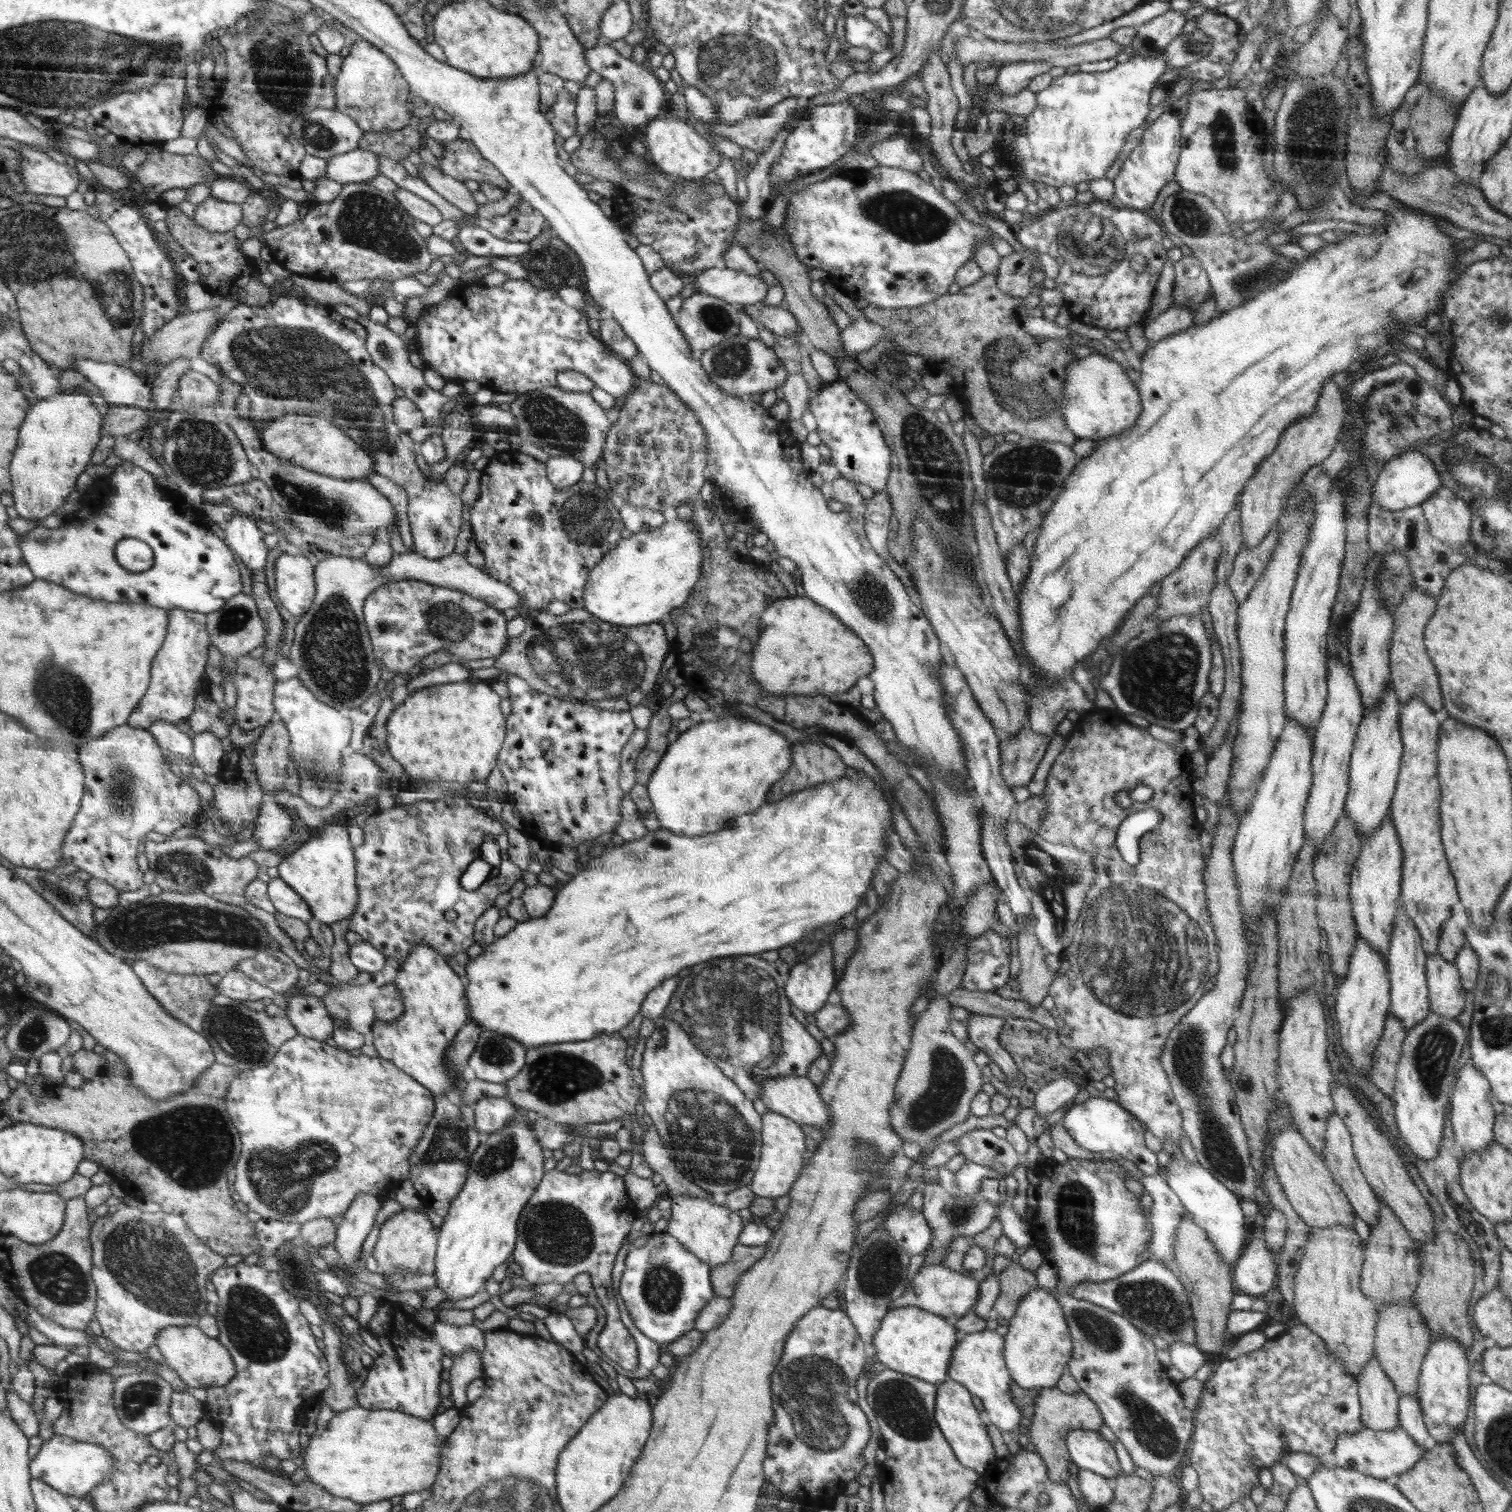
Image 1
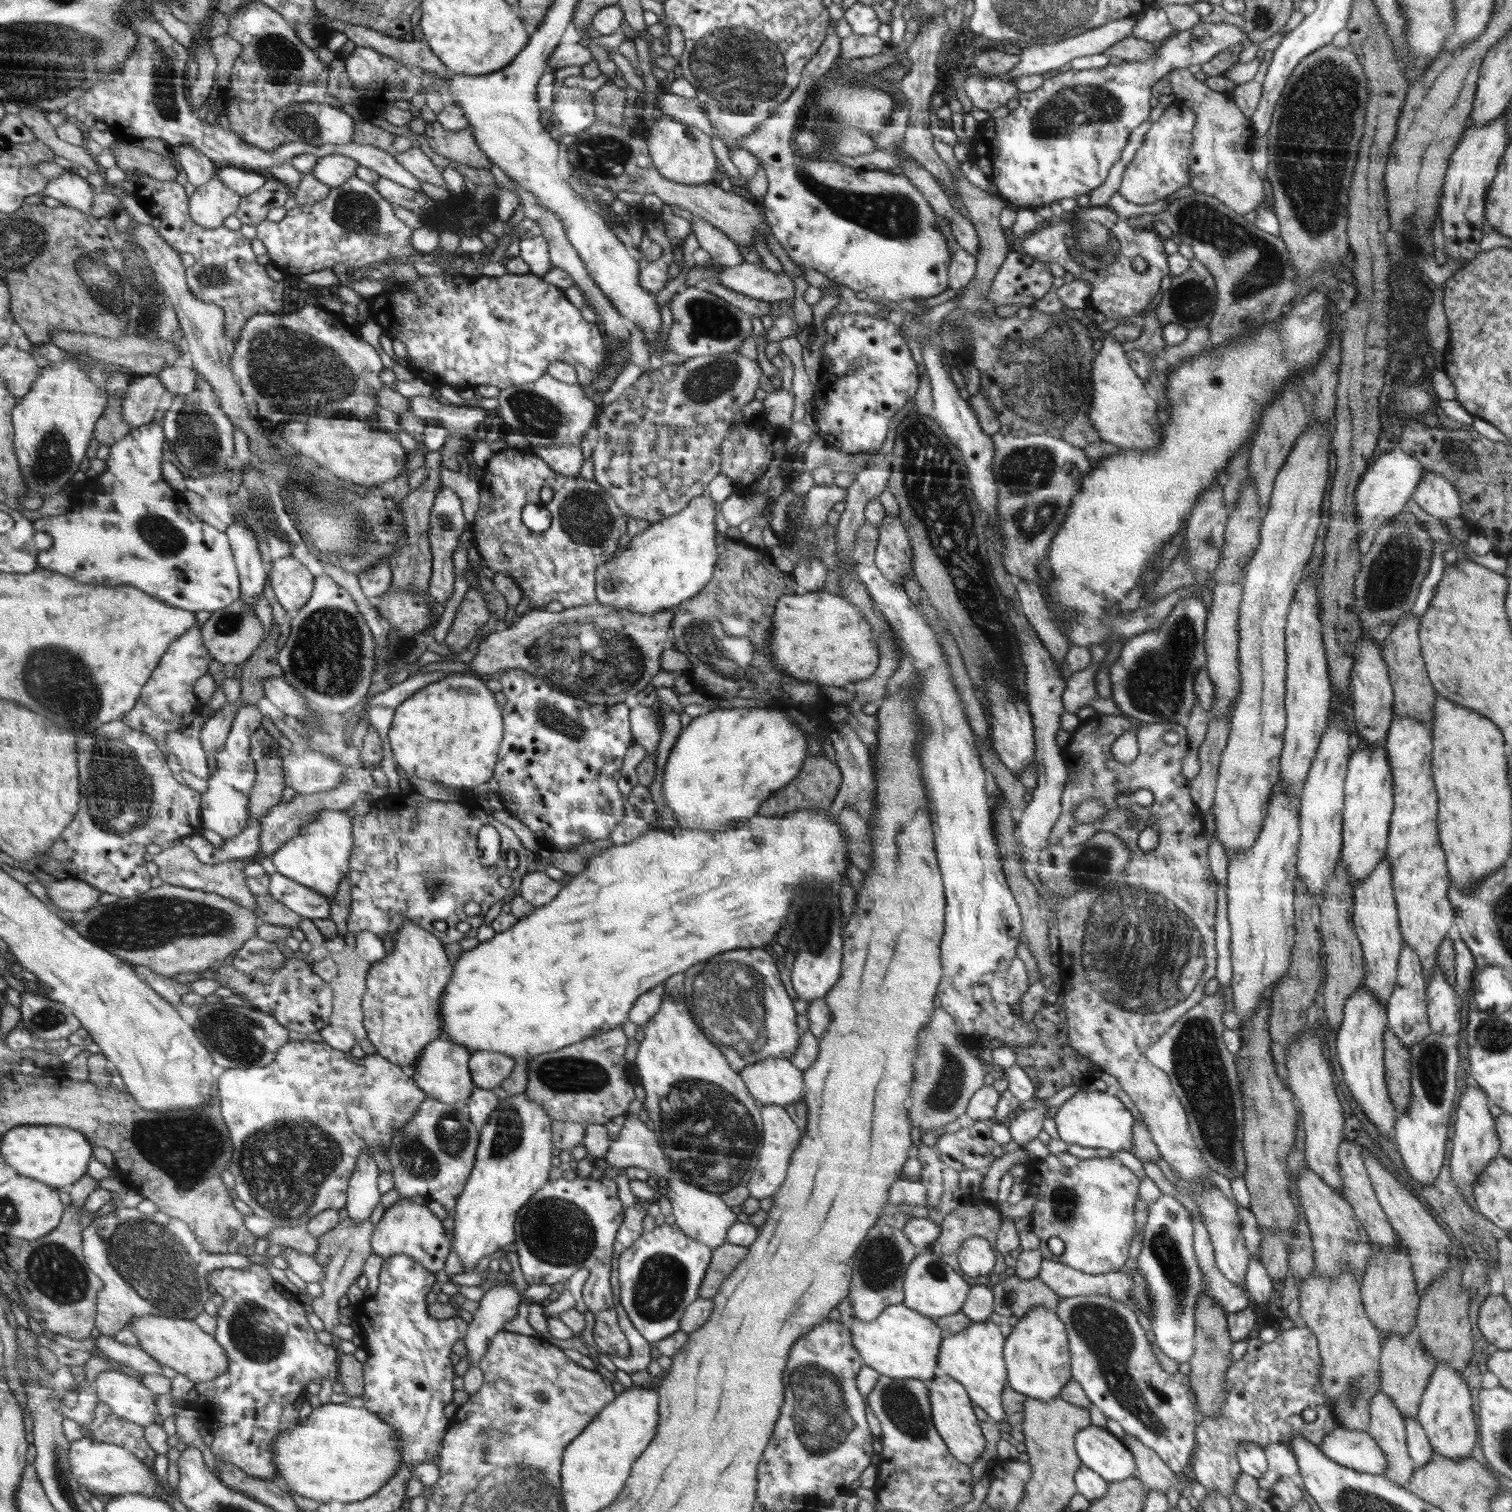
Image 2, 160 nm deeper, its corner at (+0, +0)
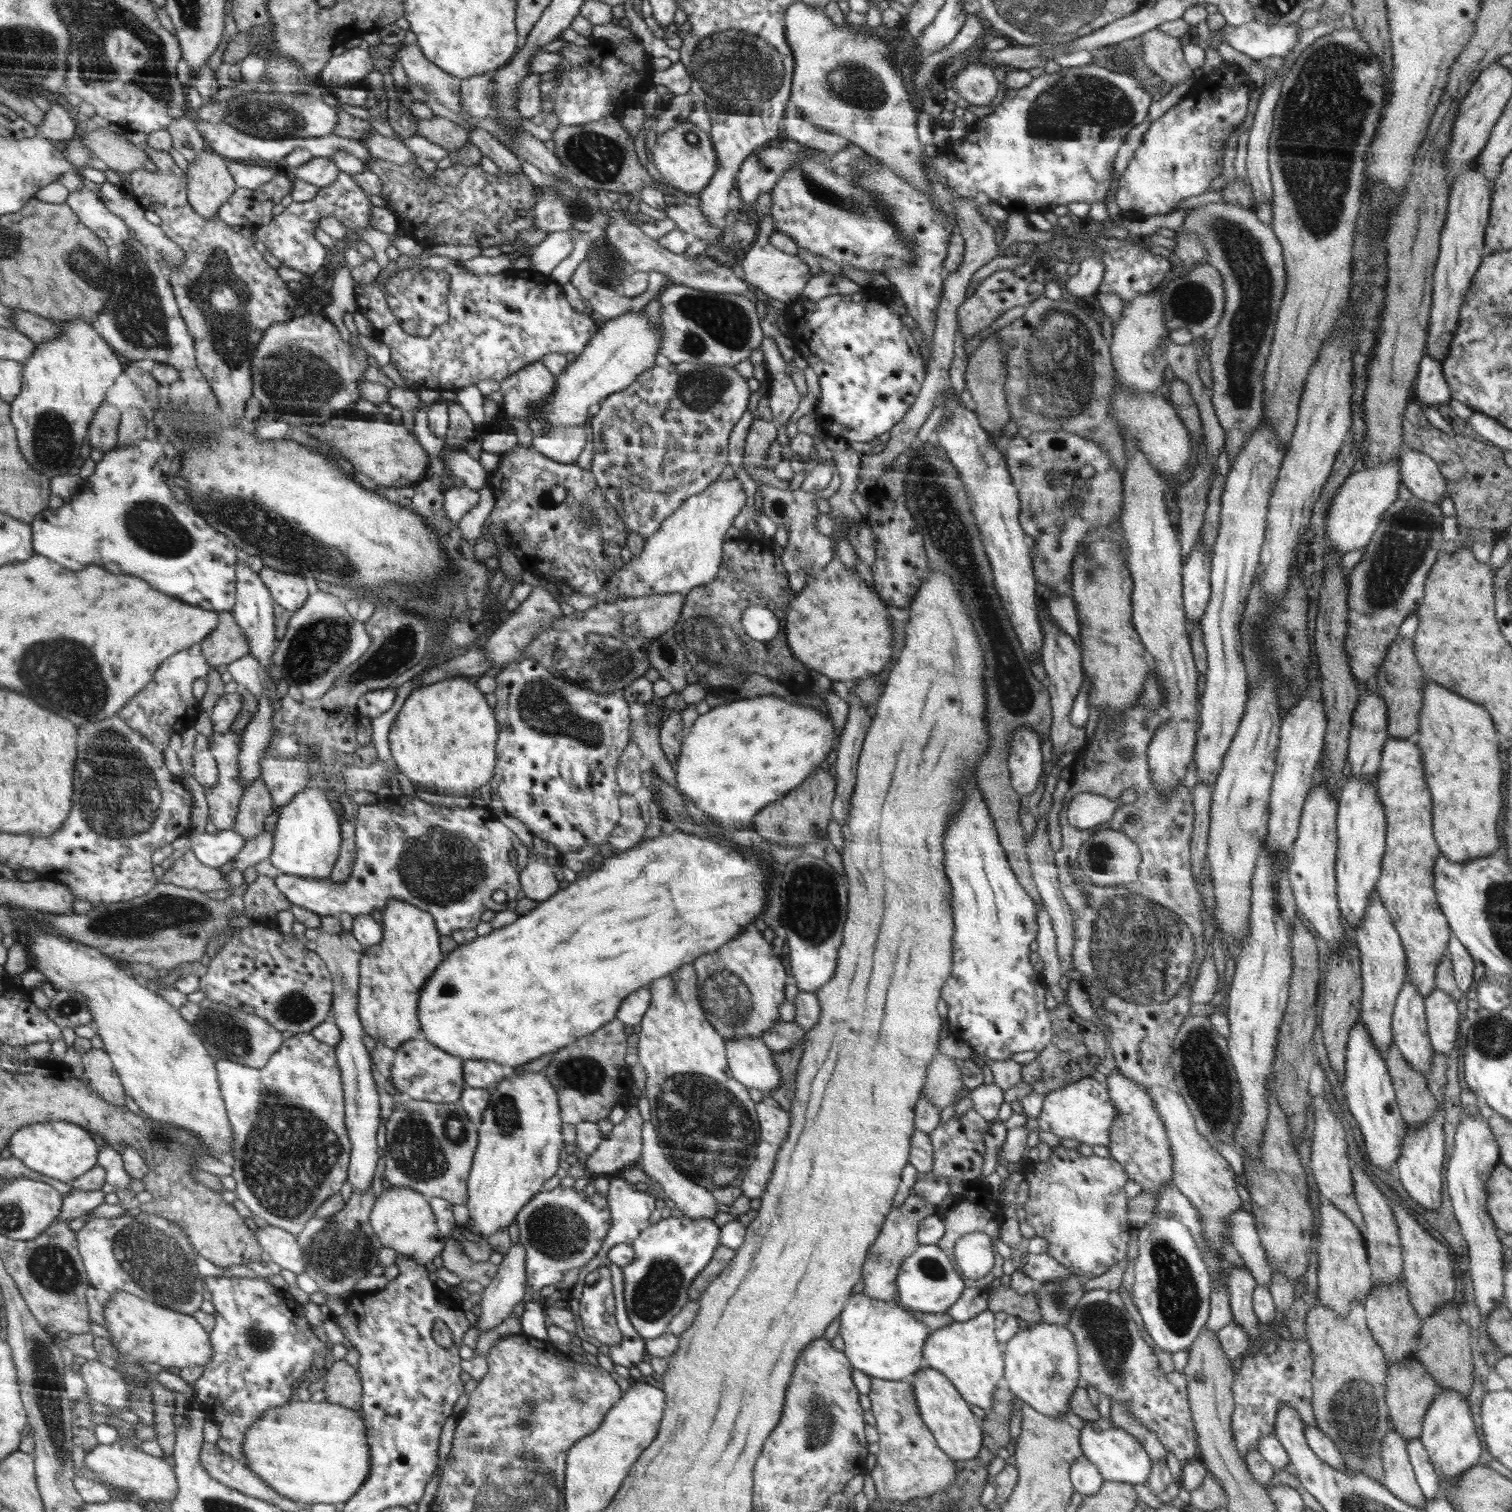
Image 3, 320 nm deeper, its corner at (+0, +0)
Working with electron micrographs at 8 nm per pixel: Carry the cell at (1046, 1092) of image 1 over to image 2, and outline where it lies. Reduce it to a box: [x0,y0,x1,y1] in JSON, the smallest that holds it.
[1008,1103,1050,1149]

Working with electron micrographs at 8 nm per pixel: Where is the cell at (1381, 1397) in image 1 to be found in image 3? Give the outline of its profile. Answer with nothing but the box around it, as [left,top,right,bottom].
[1381,1427,1427,1506]

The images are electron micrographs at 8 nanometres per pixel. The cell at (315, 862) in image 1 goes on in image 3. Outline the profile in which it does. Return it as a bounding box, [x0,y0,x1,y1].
[269,787,342,879]

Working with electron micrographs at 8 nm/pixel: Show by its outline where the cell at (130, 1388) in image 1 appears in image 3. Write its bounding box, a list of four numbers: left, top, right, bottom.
[80,1359,129,1410]

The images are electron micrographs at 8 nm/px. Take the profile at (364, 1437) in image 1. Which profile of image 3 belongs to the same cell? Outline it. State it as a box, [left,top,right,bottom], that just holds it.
[243,1402,371,1504]

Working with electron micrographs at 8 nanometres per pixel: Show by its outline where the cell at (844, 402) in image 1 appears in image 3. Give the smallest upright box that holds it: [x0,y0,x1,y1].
[784,287,924,443]

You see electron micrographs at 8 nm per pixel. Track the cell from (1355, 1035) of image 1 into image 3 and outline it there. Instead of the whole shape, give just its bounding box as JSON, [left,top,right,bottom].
[1343,1018,1407,1170]

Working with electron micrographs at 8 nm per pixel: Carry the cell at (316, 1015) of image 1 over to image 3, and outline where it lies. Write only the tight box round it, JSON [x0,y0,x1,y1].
[199,928,335,1032]

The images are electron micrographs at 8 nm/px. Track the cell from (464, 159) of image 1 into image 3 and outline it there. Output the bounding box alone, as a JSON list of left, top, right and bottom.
[416,115,469,152]

